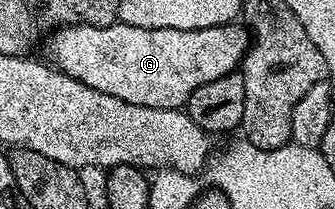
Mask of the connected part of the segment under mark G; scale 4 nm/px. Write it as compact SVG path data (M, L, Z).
M116 21L107 27L60 27L53 38L51 51L55 54L54 66L69 77L80 79L101 93L121 97L121 101L170 111L182 108L188 97L201 89L201 85L209 85L209 81L217 81L217 77L232 74L247 56L249 46L248 28L239 21L222 23L209 29L145 29Z

